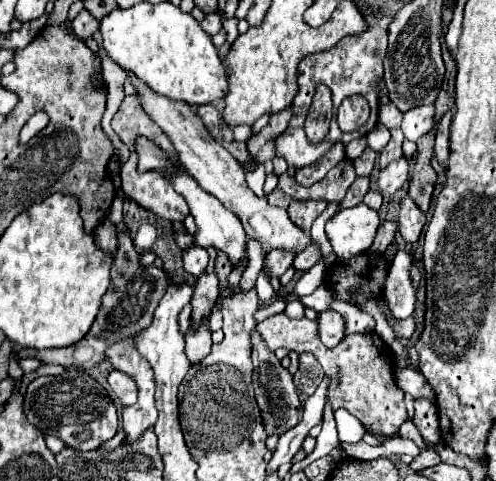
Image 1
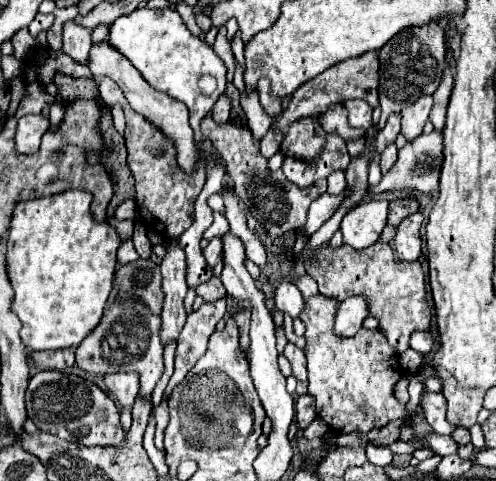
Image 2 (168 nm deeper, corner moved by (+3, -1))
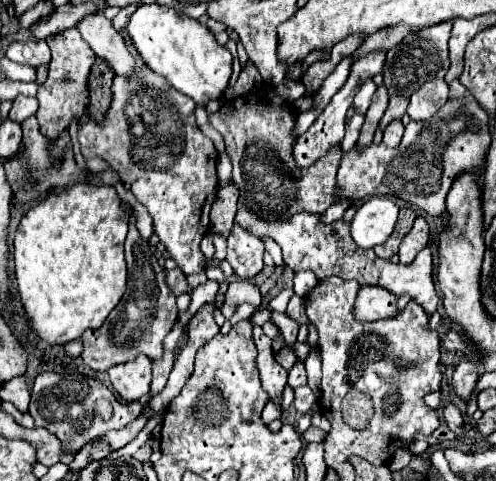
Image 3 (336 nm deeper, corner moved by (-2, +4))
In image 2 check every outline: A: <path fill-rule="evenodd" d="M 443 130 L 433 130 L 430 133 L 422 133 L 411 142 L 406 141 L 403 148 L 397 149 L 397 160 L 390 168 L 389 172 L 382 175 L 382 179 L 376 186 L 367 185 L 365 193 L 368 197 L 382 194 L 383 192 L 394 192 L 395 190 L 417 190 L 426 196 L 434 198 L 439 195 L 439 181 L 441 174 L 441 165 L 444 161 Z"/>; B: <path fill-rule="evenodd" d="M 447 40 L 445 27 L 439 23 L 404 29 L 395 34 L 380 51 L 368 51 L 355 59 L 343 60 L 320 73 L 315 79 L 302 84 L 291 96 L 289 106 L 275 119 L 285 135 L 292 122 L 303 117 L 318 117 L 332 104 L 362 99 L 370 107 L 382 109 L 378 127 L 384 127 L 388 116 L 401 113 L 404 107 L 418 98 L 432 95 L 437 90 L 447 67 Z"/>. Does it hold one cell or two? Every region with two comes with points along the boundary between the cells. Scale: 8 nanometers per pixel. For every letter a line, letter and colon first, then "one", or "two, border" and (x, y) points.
A: one
B: two, border (379, 51), (378, 85), (376, 88), (379, 105)

